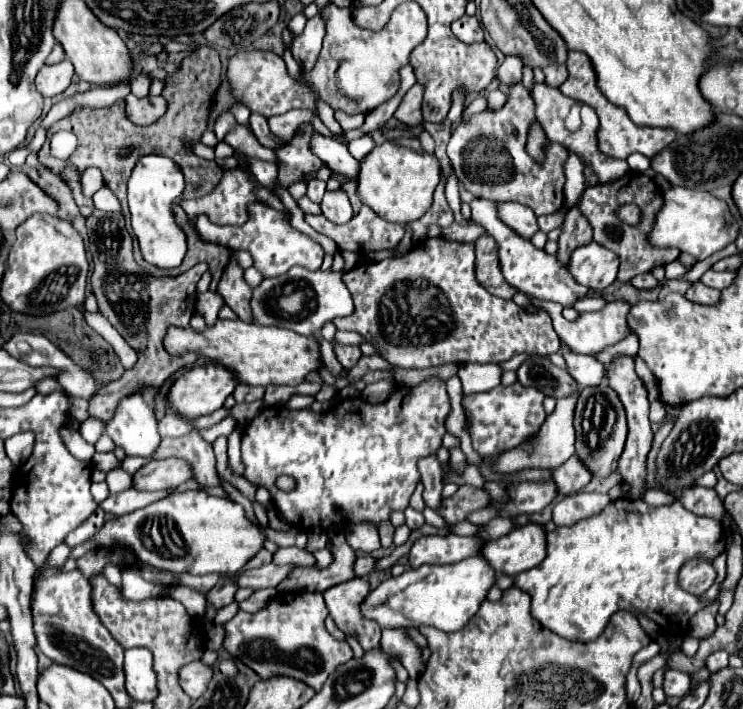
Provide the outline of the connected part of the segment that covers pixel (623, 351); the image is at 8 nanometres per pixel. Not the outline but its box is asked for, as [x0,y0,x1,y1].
[599,331,639,367]

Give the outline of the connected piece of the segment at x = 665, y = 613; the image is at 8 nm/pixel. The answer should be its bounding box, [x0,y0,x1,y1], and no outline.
[513,499,725,643]

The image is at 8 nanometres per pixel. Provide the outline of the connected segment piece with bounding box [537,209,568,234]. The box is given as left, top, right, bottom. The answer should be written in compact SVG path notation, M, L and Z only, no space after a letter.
M561 209L560 211L561 213L555 212L547 216L539 216L537 218L539 229L547 234L556 228L561 228L564 223L565 215L567 214L568 209Z

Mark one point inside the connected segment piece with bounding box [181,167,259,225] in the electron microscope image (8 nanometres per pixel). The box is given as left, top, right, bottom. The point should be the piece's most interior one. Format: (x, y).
(228, 204)

